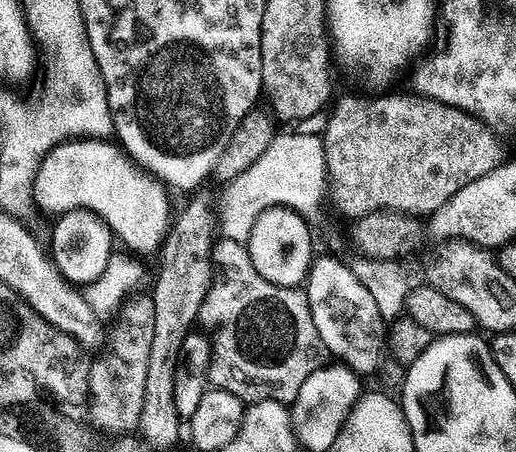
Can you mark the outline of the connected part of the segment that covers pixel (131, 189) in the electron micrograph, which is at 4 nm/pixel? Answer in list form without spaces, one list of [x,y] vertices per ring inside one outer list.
[[[73,139],[54,146],[43,158],[34,186],[38,204],[42,203],[54,214],[87,208],[109,225],[113,235],[119,241],[121,239],[127,249],[138,254],[156,249],[170,226],[172,214],[170,216],[167,189],[155,177],[138,168],[121,147],[108,140]]]

